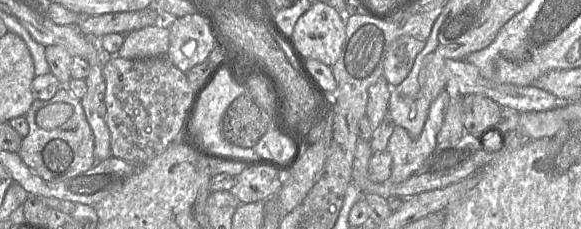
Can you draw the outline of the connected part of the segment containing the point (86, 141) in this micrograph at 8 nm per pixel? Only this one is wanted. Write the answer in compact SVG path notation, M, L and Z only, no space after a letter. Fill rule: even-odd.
M61 86L50 100L34 100L25 119L29 126L29 133L22 138L18 155L29 170L43 180L52 183L62 182L79 176L96 166L94 134L87 121L81 100L76 99L66 86ZM55 103L71 105L73 115L63 125L53 130L44 130L37 125L36 114L41 108Z

